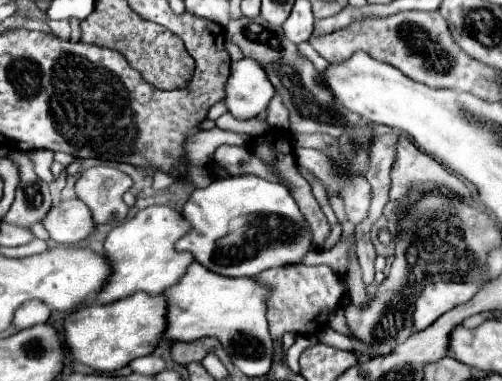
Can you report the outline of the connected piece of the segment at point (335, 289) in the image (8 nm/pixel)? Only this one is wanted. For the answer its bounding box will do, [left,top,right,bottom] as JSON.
[256,265,346,347]

